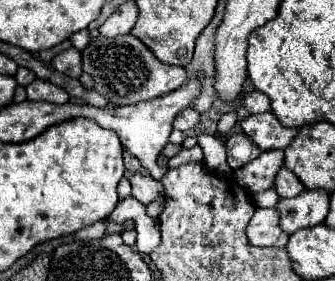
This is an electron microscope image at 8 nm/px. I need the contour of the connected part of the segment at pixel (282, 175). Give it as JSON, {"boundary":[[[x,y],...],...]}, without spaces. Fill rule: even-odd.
{"boundary":[[[284,166],[284,168],[278,172],[274,190],[278,192],[280,198],[294,198],[294,196],[298,196],[300,192],[304,192],[304,184],[294,176],[294,172],[290,172],[290,170]]]}

